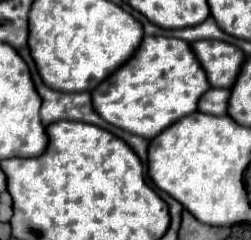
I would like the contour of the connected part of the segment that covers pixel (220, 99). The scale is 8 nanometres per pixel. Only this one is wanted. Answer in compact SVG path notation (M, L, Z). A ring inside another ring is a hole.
M206 90L202 98L198 100L198 110L204 114L214 114L214 116L224 116L228 110L228 98L230 90Z

